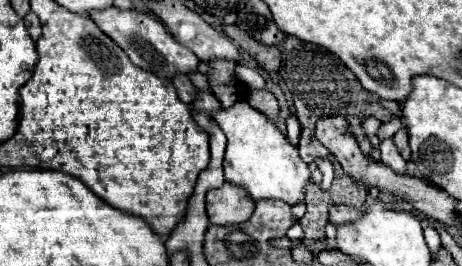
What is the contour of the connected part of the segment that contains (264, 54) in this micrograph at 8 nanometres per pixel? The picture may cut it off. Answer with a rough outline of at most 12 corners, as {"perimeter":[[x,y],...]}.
{"perimeter":[[236,24],[222,30],[262,68],[280,68],[280,50],[258,44]]}

